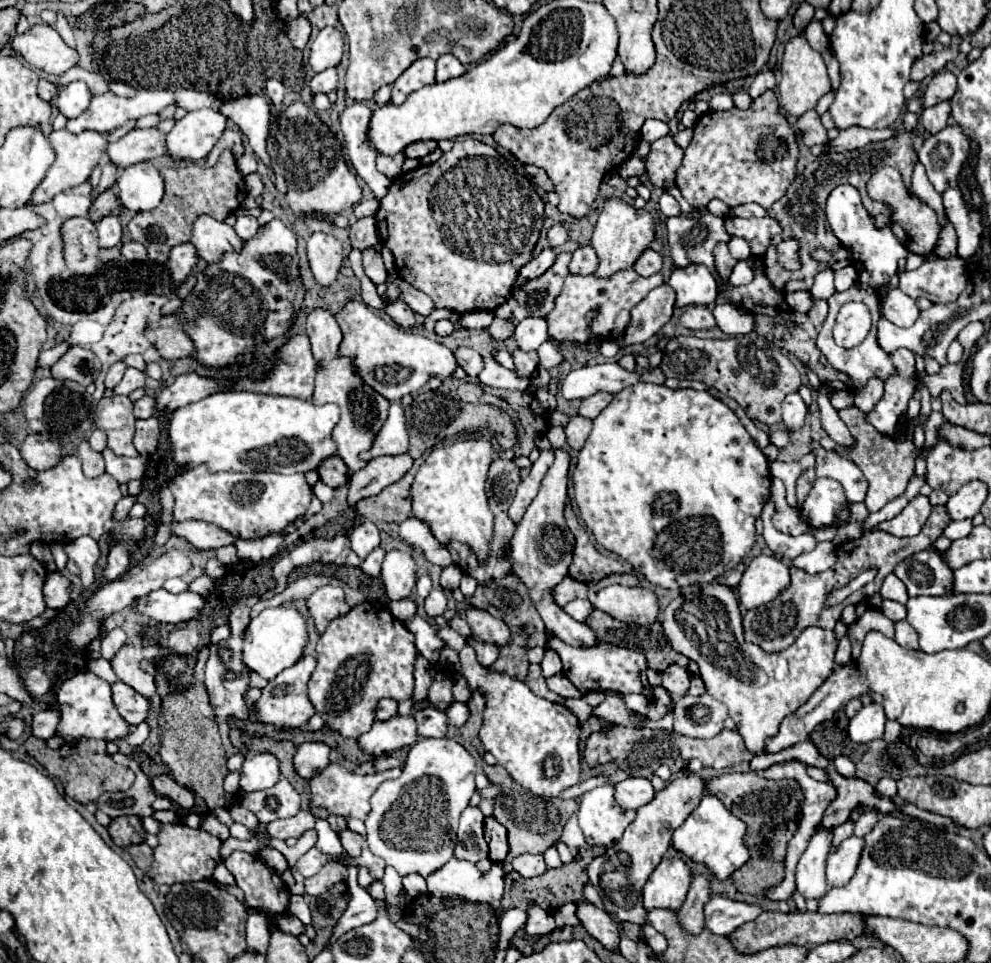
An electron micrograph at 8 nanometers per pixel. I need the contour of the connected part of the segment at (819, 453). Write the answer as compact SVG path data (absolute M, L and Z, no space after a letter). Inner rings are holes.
M811 440L809 448L811 448L811 454L815 454L817 476L827 476L841 482L851 502L865 500L869 484L865 482L865 476L853 462L849 462L845 456L841 456L835 450L825 450L817 440Z

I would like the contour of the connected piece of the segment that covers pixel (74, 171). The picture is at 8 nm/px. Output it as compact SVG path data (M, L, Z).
M65 128L63 130L57 130L57 132L51 132L49 134L49 142L53 144L55 152L57 152L57 160L55 164L51 166L49 174L45 176L45 180L37 186L37 190L33 192L33 202L41 204L41 202L47 202L51 200L55 194L63 192L63 190L69 190L81 182L85 182L93 168L101 162L101 156L105 154L105 146L107 146L107 134L97 134L97 132L81 132L81 134L69 134Z

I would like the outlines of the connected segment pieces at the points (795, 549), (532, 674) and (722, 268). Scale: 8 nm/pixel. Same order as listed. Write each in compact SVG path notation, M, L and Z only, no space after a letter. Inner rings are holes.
M765 512L761 514L761 520L763 520L763 538L765 538L765 544L779 556L779 558L797 558L799 554L803 552L811 552L815 546L817 546L817 540L813 538L813 534L803 534L803 536L787 536L783 532L779 532L773 524L771 524L771 512Z
M533 664L533 666L529 668L529 674L527 674L527 678L525 678L525 684L539 697L558 704L563 704L565 701L564 698L548 689L546 679L543 677L543 674L541 674L541 666L539 666L539 664Z
M719 242L719 244L715 246L713 254L715 254L715 268L717 268L719 276L721 276L723 280L729 280L731 270L733 270L733 266L737 264L737 260L735 260L735 258L731 256L731 252L729 252L729 246L727 246L725 242Z

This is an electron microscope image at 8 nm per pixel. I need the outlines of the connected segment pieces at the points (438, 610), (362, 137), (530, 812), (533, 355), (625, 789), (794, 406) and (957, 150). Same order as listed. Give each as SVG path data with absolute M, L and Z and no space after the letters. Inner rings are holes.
M433 588L431 594L425 598L425 612L435 618L447 610L447 596L441 588Z
M349 104L341 114L341 130L345 136L345 146L349 150L349 160L357 174L373 190L375 198L381 200L387 194L391 180L375 168L377 150L369 146L369 118L371 110L365 104Z
M483 764L483 770L487 778L495 784L495 780L501 780L505 792L495 800L495 820L503 824L509 832L509 856L517 856L523 852L529 854L543 854L547 848L559 842L565 822L573 812L577 812L575 800L553 800L553 798L537 798L529 790L525 790L521 784L513 782L509 774L501 766L487 766Z
M515 348L513 350L513 362L515 362L515 374L519 378L531 378L533 372L539 366L539 358L536 350L524 352Z
M627 778L619 784L615 784L615 798L617 802L627 810L637 810L645 804L649 804L655 796L653 784L647 778Z
M799 392L785 396L785 400L783 400L783 422L787 424L789 430L799 430L803 426L805 414L807 414L807 406L801 400Z
M953 124L925 140L923 148L919 150L919 162L925 166L935 190L945 192L947 188L957 186L957 178L967 154L969 138L965 138L963 130Z

